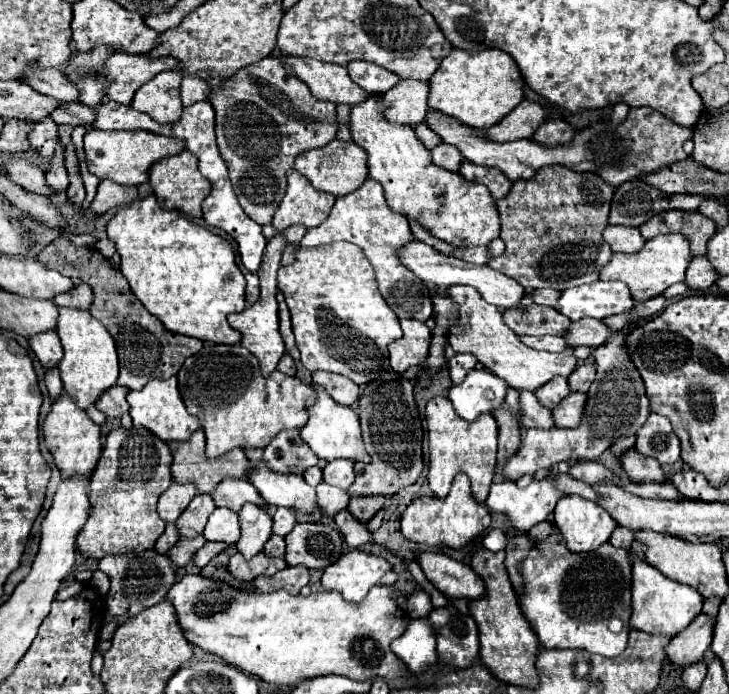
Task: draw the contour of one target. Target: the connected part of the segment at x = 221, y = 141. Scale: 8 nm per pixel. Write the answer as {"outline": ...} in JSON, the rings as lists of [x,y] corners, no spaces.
{"outline":[[[266,57],[258,63],[248,65],[246,69],[240,69],[234,77],[226,79],[220,87],[214,85],[210,95],[210,103],[216,111],[216,137],[218,137],[218,149],[228,165],[230,181],[234,187],[234,193],[246,211],[246,215],[260,223],[268,225],[274,217],[274,211],[278,209],[284,193],[286,193],[286,177],[294,169],[294,157],[298,153],[322,147],[330,143],[336,137],[336,105],[330,101],[316,99],[308,85],[300,81],[288,63],[282,63],[278,57]]]}

